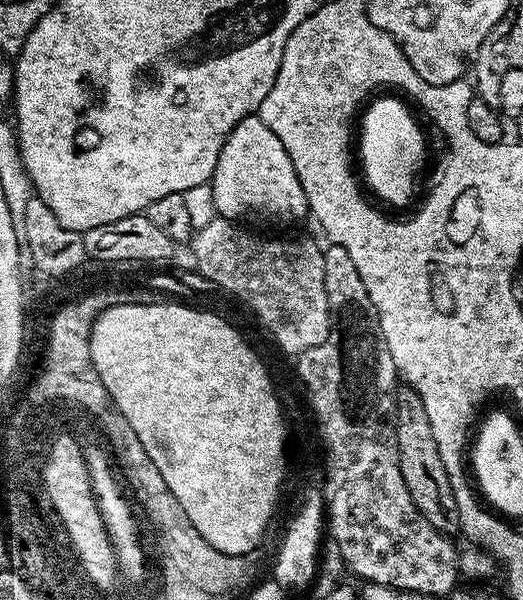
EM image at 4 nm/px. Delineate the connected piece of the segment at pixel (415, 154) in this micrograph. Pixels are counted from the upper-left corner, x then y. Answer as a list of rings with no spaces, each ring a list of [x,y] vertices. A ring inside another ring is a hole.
[[[394,97],[373,98],[358,123],[358,157],[371,189],[390,205],[406,204],[426,155],[426,139],[409,109]]]

